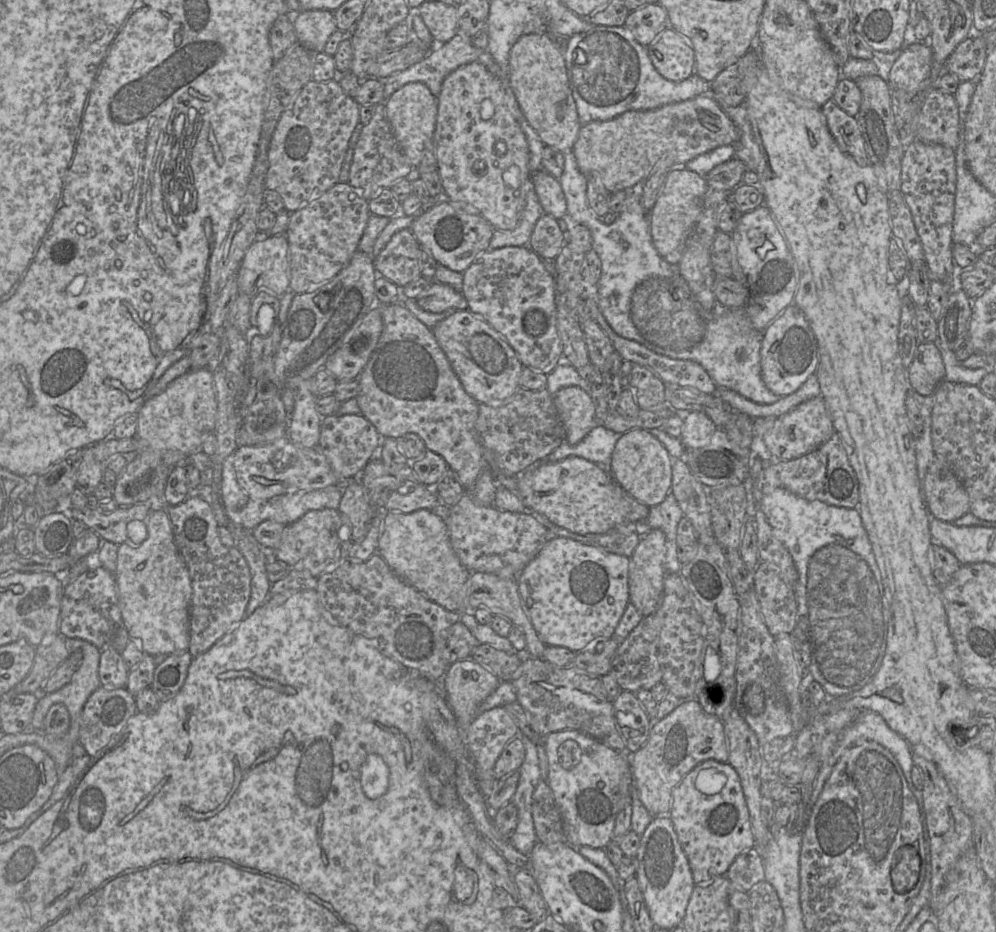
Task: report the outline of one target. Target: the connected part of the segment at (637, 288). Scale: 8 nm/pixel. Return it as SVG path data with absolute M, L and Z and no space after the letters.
M564 152L564 168L558 179L566 198L567 213L591 232L592 249L601 260L598 281L598 306L607 323L619 336L638 342L651 351L674 359L692 360L699 363L720 388L733 390L747 399L760 404L773 404L781 396L771 392L761 377L760 349L763 331L755 329L743 309L726 309L722 314L706 311L694 298L687 283L679 273L678 265L666 262L655 249L651 234L649 214L640 202L641 185L627 191L622 211L611 224L605 224L590 207L587 196L587 178L578 168L573 152Z

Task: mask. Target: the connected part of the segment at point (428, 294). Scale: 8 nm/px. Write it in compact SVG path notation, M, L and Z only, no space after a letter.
M433 281L430 287L417 299L417 304L424 310L441 313L449 309L467 309L467 301L462 292L451 285Z

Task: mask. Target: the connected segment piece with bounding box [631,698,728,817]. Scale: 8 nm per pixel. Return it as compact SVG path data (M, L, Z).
M685 699L672 712L653 724L645 744L633 754L631 772L642 804L652 817L669 815L673 789L698 764L706 760L728 762L728 746L724 724L716 716L703 711L698 701Z

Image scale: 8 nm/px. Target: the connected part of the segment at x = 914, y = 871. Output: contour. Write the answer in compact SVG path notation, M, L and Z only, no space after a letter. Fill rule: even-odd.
M906 845L896 854L897 864L891 870L891 880L896 892L904 894L915 887L919 880L921 858L917 850Z

